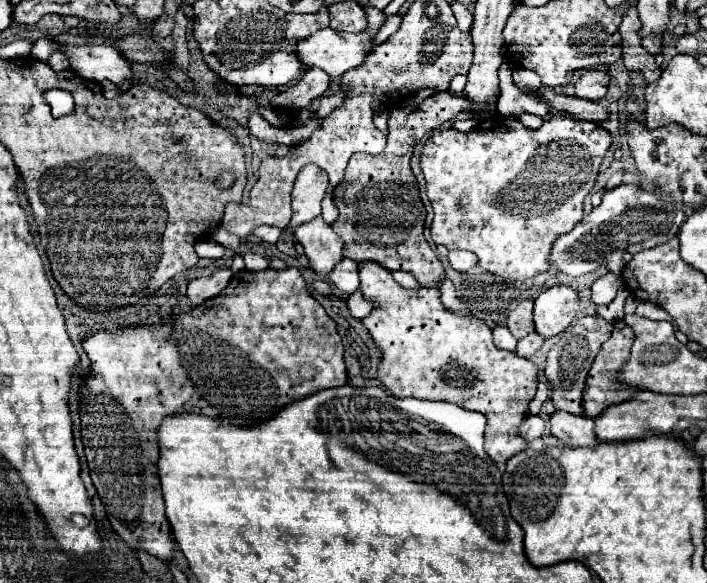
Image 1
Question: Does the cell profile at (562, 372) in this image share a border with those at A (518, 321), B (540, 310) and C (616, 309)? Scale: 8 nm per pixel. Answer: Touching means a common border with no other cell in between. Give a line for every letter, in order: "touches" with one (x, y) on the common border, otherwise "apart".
A: apart
B: touches (567, 327)
C: touches (604, 318)

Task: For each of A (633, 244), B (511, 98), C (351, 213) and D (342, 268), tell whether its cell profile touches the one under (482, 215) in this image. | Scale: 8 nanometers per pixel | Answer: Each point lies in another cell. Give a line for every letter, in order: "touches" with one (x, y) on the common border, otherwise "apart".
A: touches (560, 237)
B: touches (506, 116)
C: touches (436, 130)
D: apart

